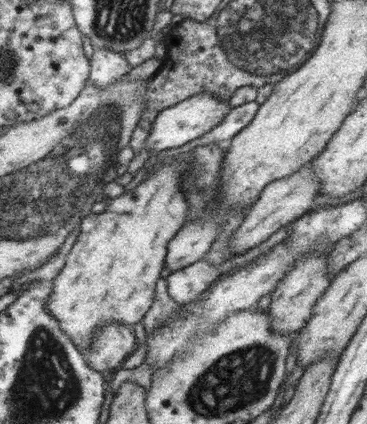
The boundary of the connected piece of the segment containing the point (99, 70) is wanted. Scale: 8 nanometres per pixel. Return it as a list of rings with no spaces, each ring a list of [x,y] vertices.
[[[95,48],[91,55],[90,84],[107,86],[112,82],[118,82],[124,74],[128,74],[129,65],[123,54]]]

